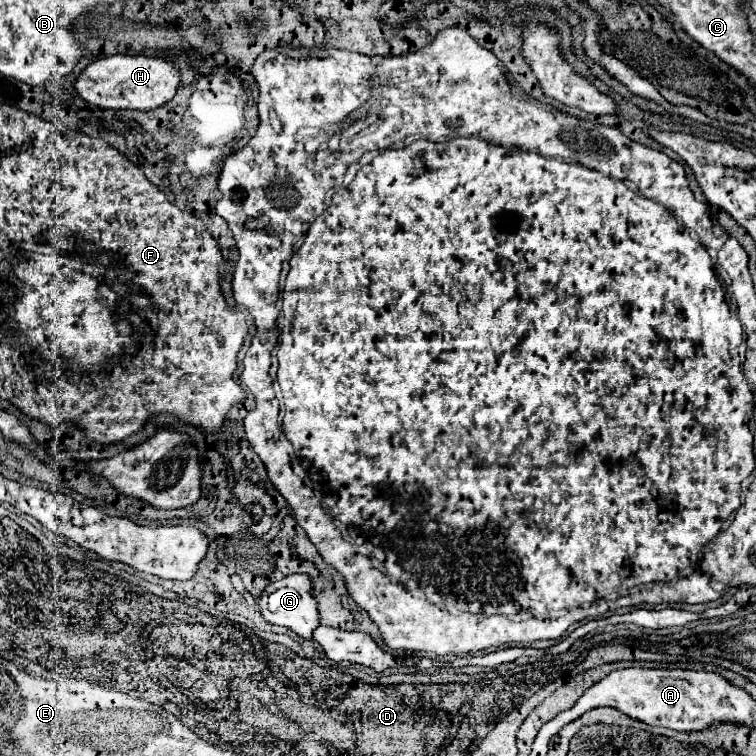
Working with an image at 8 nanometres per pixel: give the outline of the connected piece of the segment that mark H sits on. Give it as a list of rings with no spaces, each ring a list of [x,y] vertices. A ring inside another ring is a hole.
[[[117,54],[105,56],[91,62],[83,74],[75,82],[75,90],[79,96],[99,108],[113,108],[113,110],[155,110],[167,104],[179,86],[179,66],[175,62],[159,60],[153,56],[131,56],[131,54]]]

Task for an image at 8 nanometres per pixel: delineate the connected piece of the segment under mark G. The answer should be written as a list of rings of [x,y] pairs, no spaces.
[[[291,574],[283,580],[271,582],[259,598],[259,610],[263,618],[275,626],[285,626],[299,634],[305,640],[313,638],[313,630],[319,626],[319,612],[315,604],[315,596],[311,592],[311,578],[307,574]]]

